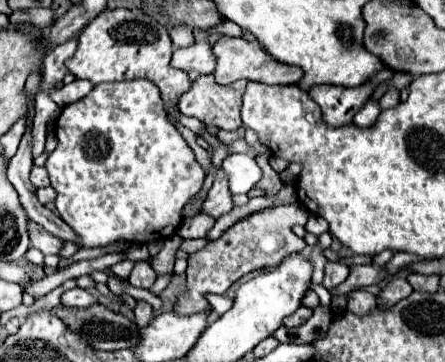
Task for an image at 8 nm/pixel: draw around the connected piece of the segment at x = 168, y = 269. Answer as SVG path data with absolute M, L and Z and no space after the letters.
M175 233L175 235L171 235L171 237L165 241L163 249L161 249L155 257L151 257L151 267L153 267L155 275L173 275L175 253L177 253L177 249L179 249L181 243L183 243L183 239Z

